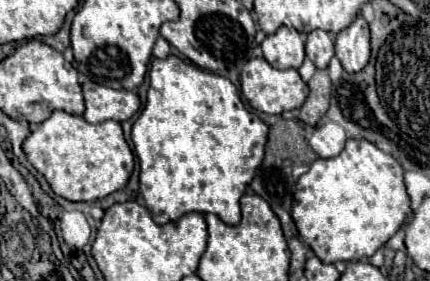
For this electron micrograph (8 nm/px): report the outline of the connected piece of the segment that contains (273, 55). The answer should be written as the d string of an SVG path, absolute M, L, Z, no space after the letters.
M281 26L275 34L267 36L261 44L265 60L275 68L299 68L305 58L305 44L301 34L293 28Z

